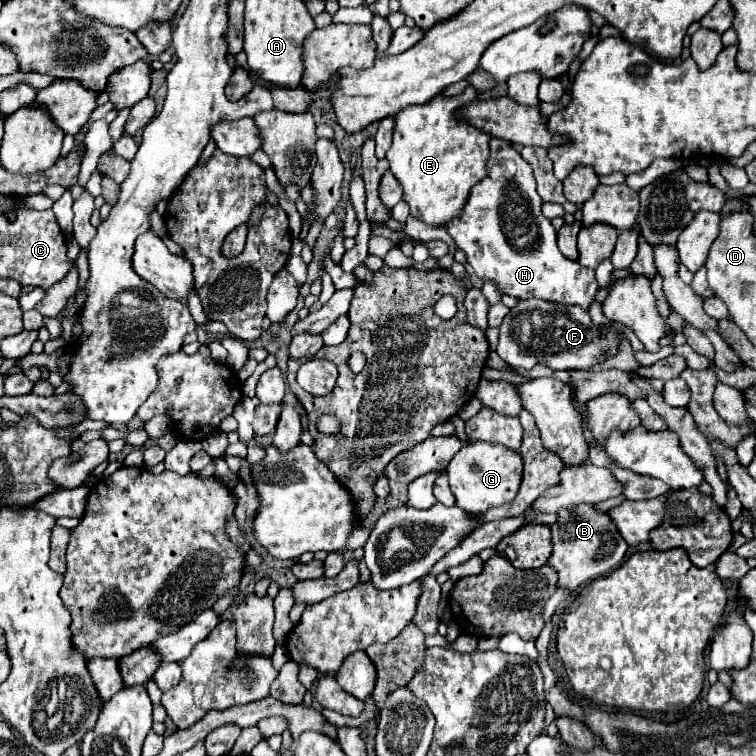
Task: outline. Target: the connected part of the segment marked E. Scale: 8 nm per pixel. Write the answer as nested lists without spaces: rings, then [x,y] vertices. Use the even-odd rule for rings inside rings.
[[[466,87],[462,95],[458,97],[440,97],[436,95],[432,101],[424,105],[410,105],[402,109],[396,115],[396,127],[394,127],[394,141],[392,147],[386,153],[386,159],[390,161],[390,171],[398,179],[398,183],[404,189],[404,201],[410,207],[410,215],[430,227],[442,227],[454,217],[462,213],[462,209],[468,203],[470,189],[480,183],[486,177],[486,161],[488,161],[488,141],[490,135],[482,129],[476,129],[460,119],[454,117],[454,111],[468,101],[476,99],[478,93],[472,87]]]

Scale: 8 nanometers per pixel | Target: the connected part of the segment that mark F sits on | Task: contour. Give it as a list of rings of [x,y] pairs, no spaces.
[[[522,299],[500,325],[496,353],[514,367],[530,369],[536,363],[550,369],[586,369],[612,359],[620,351],[624,333],[614,325],[592,323],[586,309],[580,305],[562,305],[542,299]]]

